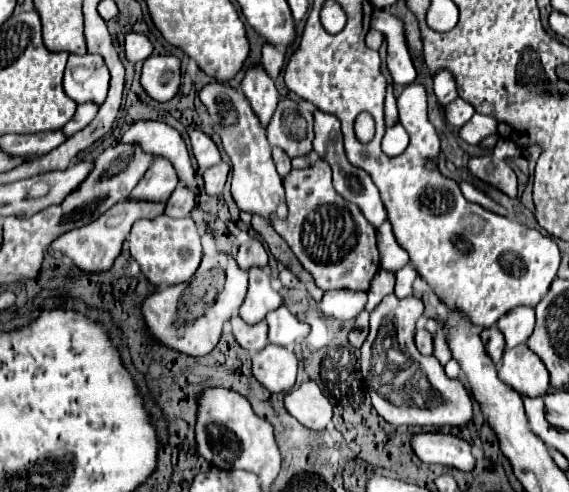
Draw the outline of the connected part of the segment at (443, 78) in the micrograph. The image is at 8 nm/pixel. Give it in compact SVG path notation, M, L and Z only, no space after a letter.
M440 71L434 77L434 95L436 95L440 105L448 105L450 101L454 101L458 97L458 93L456 93L456 81L454 81L454 77L450 73Z

